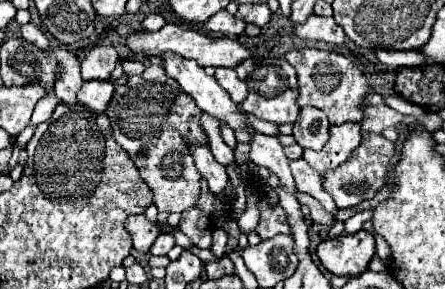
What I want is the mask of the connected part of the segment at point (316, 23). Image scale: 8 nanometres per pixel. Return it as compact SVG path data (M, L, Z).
M309 16L305 24L295 26L295 34L305 40L321 40L329 44L343 44L347 42L347 36L343 28L335 22L335 18L323 18L323 16Z

